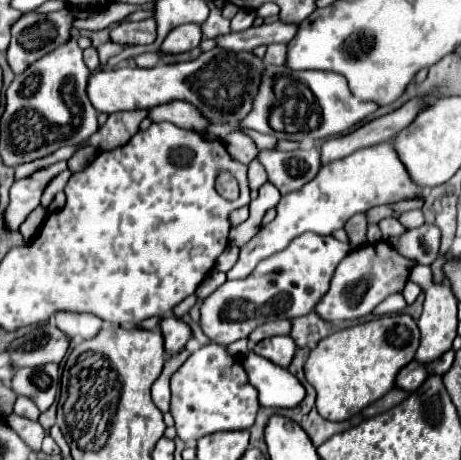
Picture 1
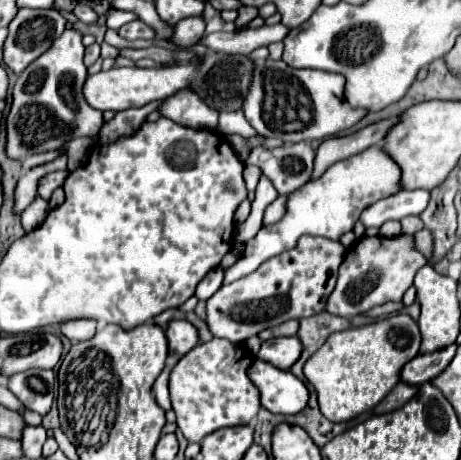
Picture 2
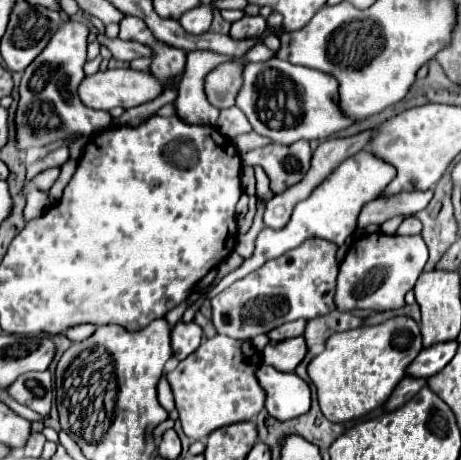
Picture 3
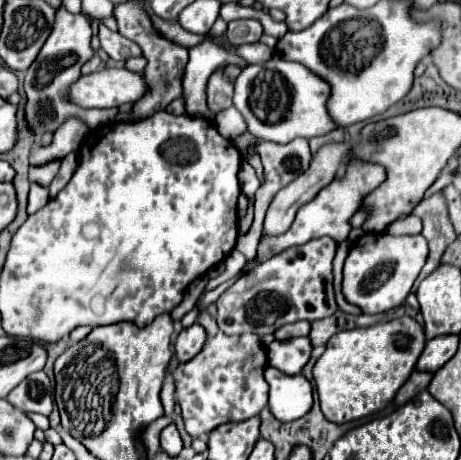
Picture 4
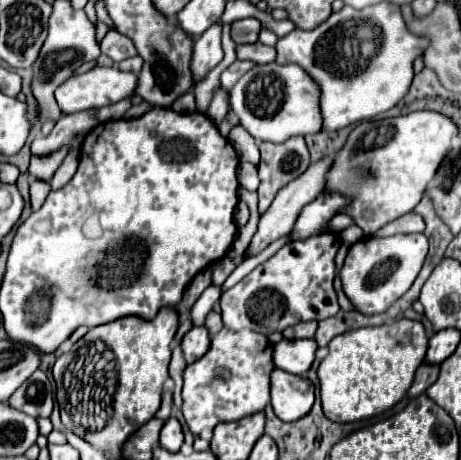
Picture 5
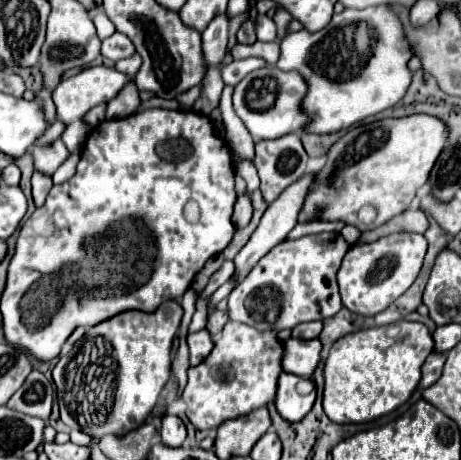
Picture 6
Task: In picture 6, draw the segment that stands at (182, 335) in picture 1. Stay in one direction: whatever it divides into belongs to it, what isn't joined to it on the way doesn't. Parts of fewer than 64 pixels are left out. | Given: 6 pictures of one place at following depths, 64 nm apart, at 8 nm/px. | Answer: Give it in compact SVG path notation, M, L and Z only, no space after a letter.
M208 330L188 334L186 340L188 340L188 350L190 350L190 366L200 364L200 360L204 360L204 356L208 356L208 352L212 352L212 338L210 338Z

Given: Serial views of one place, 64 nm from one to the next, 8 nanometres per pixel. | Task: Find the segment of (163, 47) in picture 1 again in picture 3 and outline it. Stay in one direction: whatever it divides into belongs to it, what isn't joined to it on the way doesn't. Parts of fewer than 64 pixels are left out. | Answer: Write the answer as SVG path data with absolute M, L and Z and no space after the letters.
M202 4L200 8L194 8L192 12L186 12L178 22L188 34L208 32L210 22L212 22L212 4Z

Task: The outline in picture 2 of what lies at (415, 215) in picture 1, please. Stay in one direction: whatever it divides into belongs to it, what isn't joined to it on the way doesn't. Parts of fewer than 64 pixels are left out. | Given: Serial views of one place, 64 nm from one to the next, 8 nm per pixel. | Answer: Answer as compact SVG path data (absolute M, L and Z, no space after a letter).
M406 216L400 222L402 222L402 234L414 234L414 232L418 232L418 228L424 226L420 216Z

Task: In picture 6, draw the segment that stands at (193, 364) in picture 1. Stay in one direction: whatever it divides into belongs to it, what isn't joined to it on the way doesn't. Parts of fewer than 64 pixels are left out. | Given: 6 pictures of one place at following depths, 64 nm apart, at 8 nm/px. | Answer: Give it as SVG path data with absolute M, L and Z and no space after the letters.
M228 322L220 334L214 336L212 352L188 370L188 384L182 400L186 402L186 416L196 430L218 428L222 422L246 416L248 412L266 406L276 396L276 376L280 368L282 344L276 332L260 332L246 324Z

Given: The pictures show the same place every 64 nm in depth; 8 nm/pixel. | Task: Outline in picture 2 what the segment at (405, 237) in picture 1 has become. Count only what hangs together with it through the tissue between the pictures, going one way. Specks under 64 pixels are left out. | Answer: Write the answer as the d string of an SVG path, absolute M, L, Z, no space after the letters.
M422 228L420 232L414 234L414 248L426 256L426 260L432 258L432 252L434 252L434 238L430 234L430 230Z

